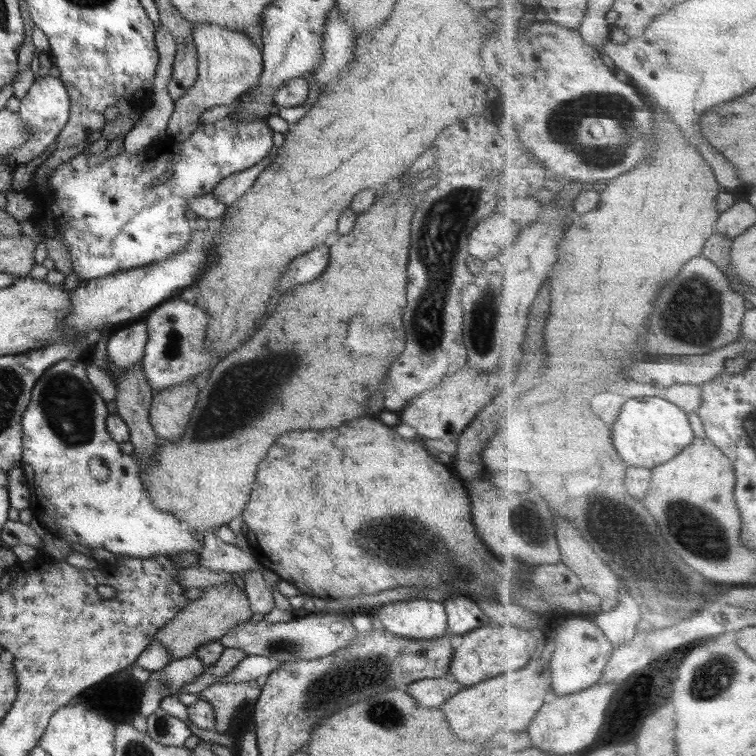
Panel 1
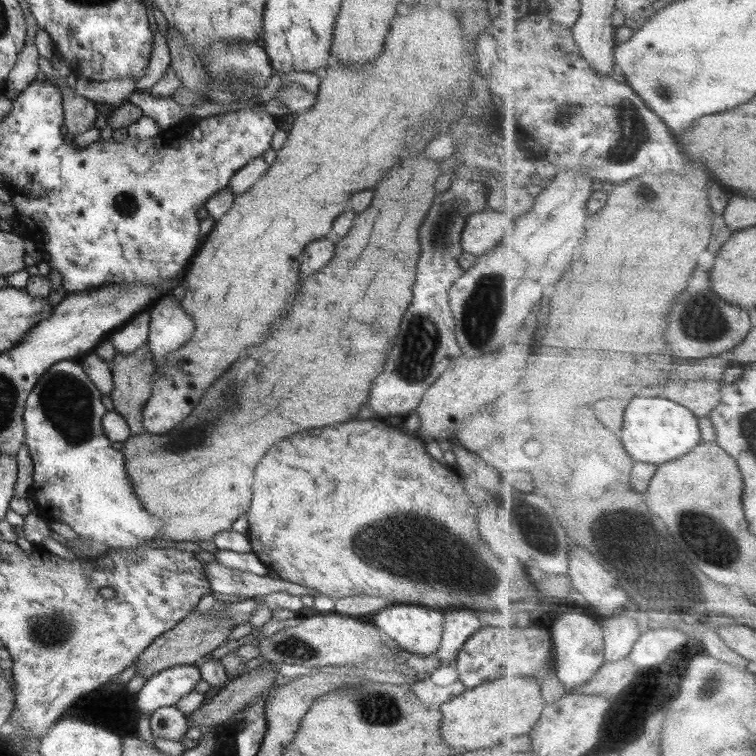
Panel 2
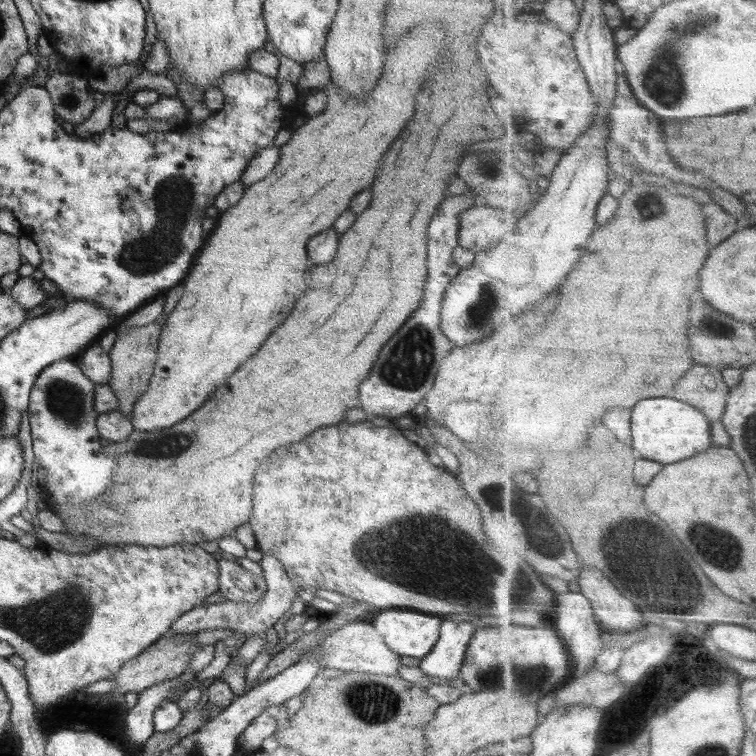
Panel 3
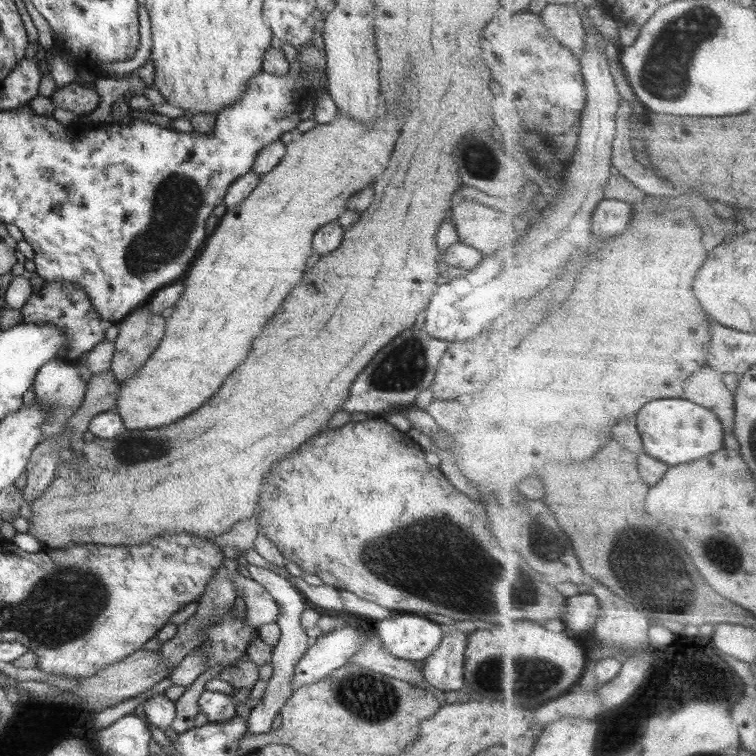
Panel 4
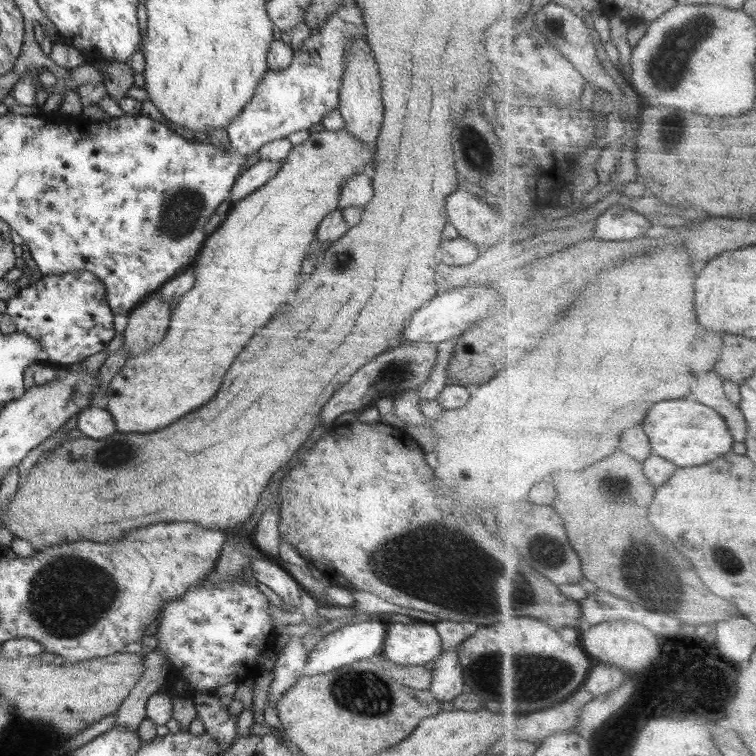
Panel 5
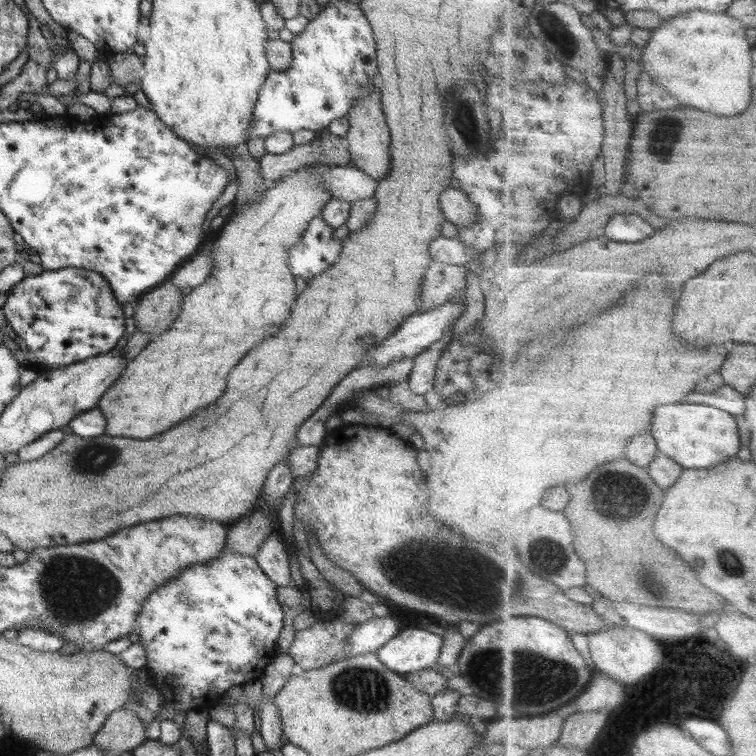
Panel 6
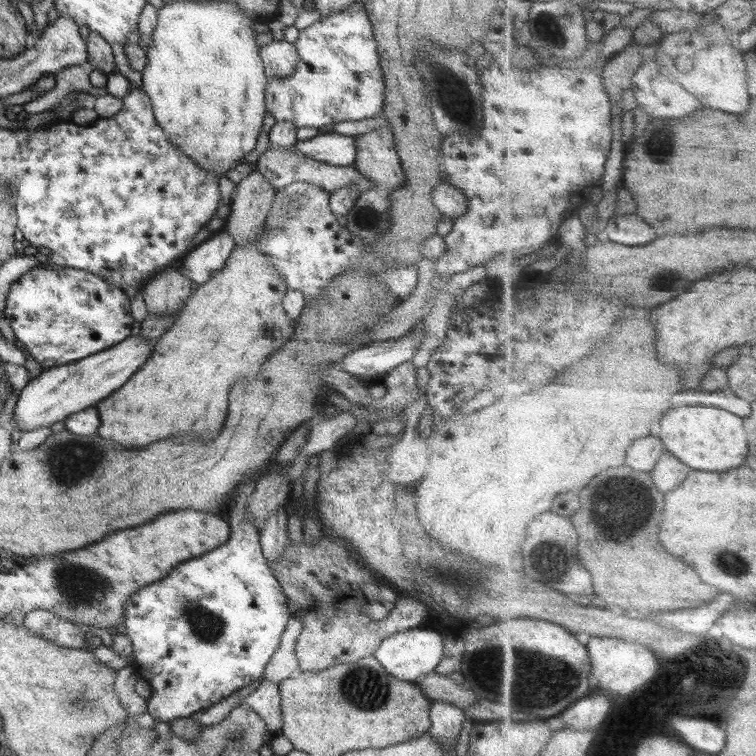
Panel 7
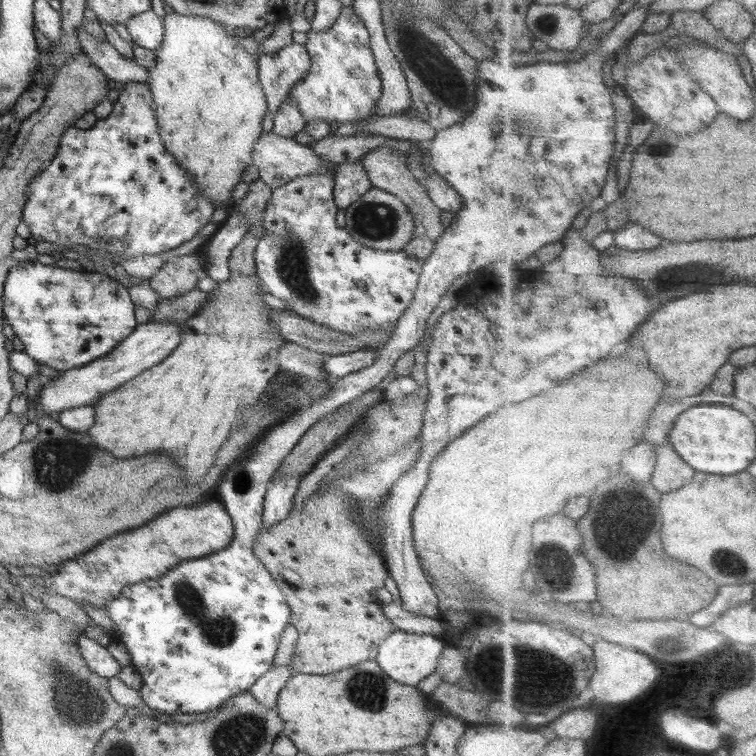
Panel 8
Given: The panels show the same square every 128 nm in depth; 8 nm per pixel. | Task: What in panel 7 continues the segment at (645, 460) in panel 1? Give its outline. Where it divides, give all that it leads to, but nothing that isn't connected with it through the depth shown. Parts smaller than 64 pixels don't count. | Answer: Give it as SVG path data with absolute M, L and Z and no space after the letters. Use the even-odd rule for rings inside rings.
M681 406L664 415L662 438L667 449L698 471L726 472L746 464L750 454L750 420L715 406Z

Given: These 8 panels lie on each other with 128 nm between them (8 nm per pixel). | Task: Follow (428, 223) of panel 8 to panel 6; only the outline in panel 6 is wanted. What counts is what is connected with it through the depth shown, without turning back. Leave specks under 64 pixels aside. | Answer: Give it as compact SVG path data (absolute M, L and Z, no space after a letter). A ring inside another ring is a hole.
M374 91L366 93L357 100L346 117L350 128L345 140L348 142L348 153L350 153L352 166L376 180L388 176L390 162L392 162L390 159L390 142L392 140L379 94Z

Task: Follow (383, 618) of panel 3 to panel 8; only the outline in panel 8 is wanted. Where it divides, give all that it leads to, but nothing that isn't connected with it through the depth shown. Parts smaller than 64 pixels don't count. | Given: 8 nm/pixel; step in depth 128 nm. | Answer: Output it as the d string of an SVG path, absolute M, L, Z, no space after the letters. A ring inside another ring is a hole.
M397 630L380 644L375 661L386 676L399 684L415 688L422 680L430 677L436 671L437 660L440 659L445 646L442 638L424 634L408 634Z

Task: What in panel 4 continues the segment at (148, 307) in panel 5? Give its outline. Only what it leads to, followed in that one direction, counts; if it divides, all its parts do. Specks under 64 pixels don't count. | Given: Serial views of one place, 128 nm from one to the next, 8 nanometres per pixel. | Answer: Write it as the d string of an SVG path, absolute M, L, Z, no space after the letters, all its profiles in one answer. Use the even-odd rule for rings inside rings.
M145 306L131 312L117 323L118 335L113 342L115 351L111 360L111 371L119 383L135 376L139 368L152 356L165 335L165 324L166 319L161 314L152 314Z

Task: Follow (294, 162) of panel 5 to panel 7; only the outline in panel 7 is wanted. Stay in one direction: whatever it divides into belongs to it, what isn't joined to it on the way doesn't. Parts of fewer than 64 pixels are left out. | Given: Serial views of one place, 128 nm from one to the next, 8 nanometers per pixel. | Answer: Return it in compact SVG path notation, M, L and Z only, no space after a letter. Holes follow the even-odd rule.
M258 238L254 239L251 243L236 245L227 259L226 266L220 272L216 272L208 282L201 284L198 289L194 290L185 299L185 304L173 320L172 326L157 339L150 356L144 361L143 365L140 365L140 368L135 374L110 396L97 402L94 408L101 418L100 428L98 428L97 434L102 438L116 440L124 448L142 448L144 444L150 444L150 442L156 442L156 440L164 440L164 438L170 438L170 436L178 436L178 434L186 434L186 432L194 434L200 440L212 440L212 436L216 436L216 432L220 430L220 424L224 424L230 386L236 380L240 380L244 376L250 376L252 372L260 372L260 364L264 364L264 360L268 360L268 356L272 352L276 352L276 348L282 348L282 344L288 340L288 336L292 336L292 330L294 330L292 328L292 322L290 322L290 318L286 316L286 312L282 308L282 298L288 292L289 288L284 282L284 278L278 274L278 270L268 262L268 256L259 249Z

